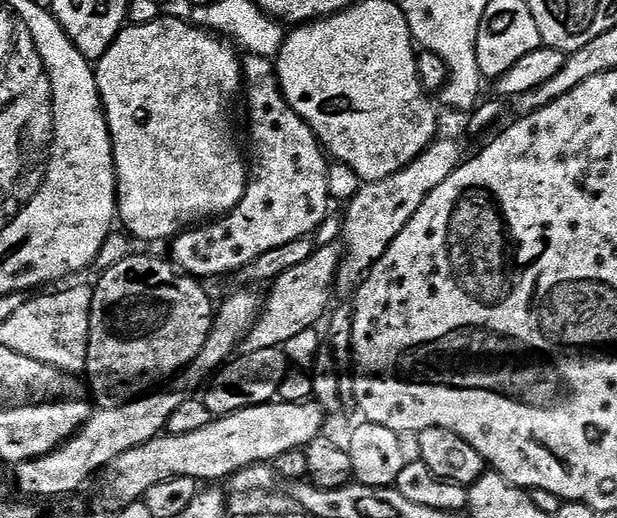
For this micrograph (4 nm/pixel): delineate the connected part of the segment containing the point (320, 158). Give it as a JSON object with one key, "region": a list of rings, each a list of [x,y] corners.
{"region":[[[248,54],[243,57],[242,67],[242,88],[246,96],[248,92],[248,132],[252,135],[252,152],[256,155],[250,160],[250,175],[242,202],[238,202],[230,213],[181,232],[170,244],[172,263],[181,272],[197,278],[224,276],[227,272],[235,274],[266,250],[274,250],[274,246],[286,246],[286,242],[312,236],[315,228],[328,216],[330,160],[312,132],[312,127],[292,109],[290,102],[286,102],[280,79],[276,76],[276,65],[271,59]]]}

